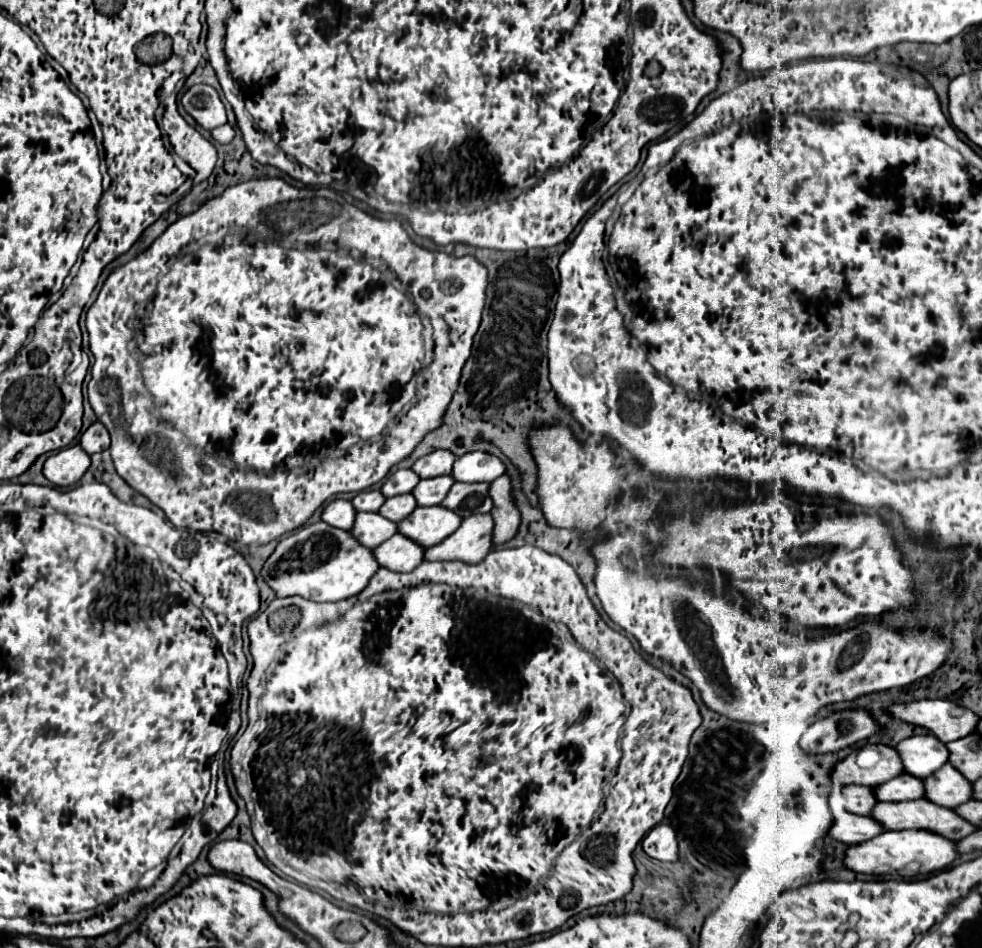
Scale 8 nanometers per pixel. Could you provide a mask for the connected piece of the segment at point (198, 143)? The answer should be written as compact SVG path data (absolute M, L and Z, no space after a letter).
M170 96L164 112L164 130L170 136L170 144L176 154L182 156L198 174L198 182L206 180L218 160L218 152L196 128L192 128L178 112L176 100Z

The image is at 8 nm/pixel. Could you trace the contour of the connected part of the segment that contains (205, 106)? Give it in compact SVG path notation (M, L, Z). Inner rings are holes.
M196 84L182 96L182 106L204 130L214 130L228 122L218 92L208 84Z

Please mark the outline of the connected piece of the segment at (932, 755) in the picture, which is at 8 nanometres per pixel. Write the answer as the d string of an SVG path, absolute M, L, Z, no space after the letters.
M934 734L906 738L896 746L896 750L900 750L900 754L904 758L906 772L916 774L920 778L932 776L950 758L946 744L940 742L938 738L934 738Z

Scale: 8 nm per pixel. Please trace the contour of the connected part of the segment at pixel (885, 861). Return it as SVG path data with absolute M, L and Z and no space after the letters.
M888 830L868 842L850 846L846 852L846 866L854 872L864 874L890 874L910 878L910 874L932 874L944 870L956 858L958 844L946 836L930 830Z

